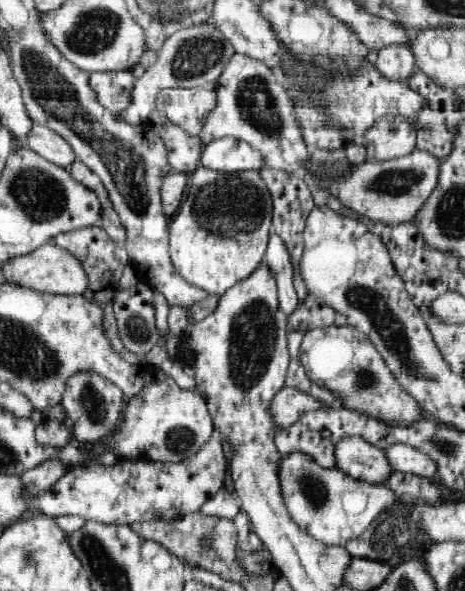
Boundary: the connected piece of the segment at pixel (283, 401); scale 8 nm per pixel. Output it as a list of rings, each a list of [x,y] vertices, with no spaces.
[[[284,386],[275,395],[274,401],[271,401],[271,412],[275,419],[275,429],[278,431],[295,423],[303,413],[321,409],[323,409],[323,403],[315,395],[289,386]]]

